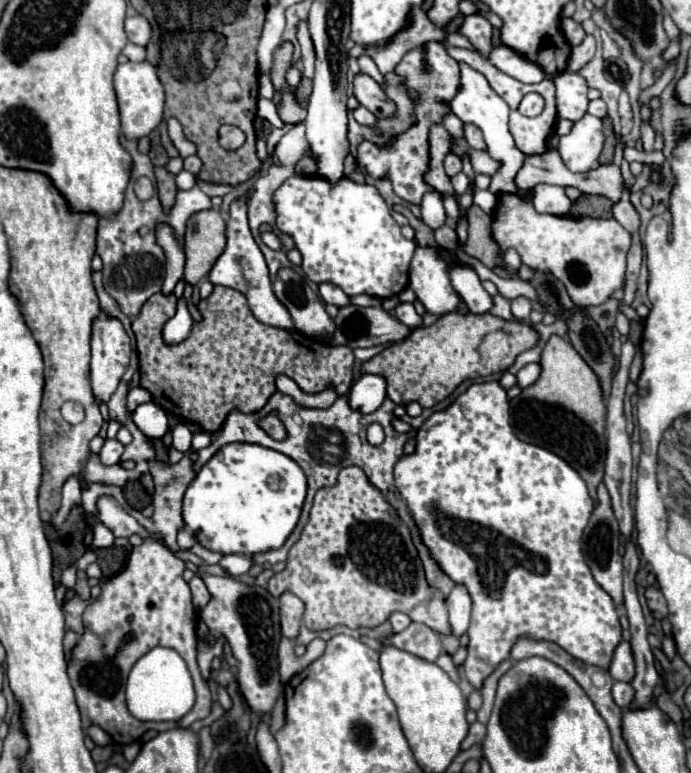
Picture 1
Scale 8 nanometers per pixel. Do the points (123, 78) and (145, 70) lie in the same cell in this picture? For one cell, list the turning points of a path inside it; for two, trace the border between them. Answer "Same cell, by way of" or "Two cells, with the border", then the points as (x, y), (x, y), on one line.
Same cell, by way of (133, 75)

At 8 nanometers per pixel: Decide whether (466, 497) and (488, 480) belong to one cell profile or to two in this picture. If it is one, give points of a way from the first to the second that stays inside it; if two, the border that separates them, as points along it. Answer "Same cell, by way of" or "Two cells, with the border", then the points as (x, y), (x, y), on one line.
Same cell, by way of (480, 493), (481, 480)

